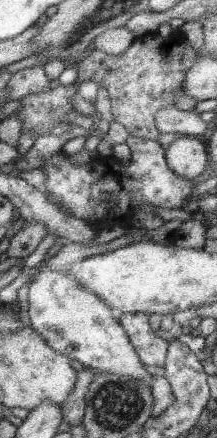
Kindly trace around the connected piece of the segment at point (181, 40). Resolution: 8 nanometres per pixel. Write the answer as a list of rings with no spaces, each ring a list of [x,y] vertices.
[[[180,30],[167,37],[152,31],[135,37],[131,46],[123,54],[109,54],[102,50],[90,48],[88,55],[81,60],[68,62],[77,68],[76,84],[83,80],[93,80],[108,90],[113,120],[125,126],[130,136],[139,136],[157,140],[159,132],[155,126],[154,116],[161,108],[176,108],[193,111],[198,100],[184,93],[182,84],[186,70],[196,63],[198,53],[188,44]]]

